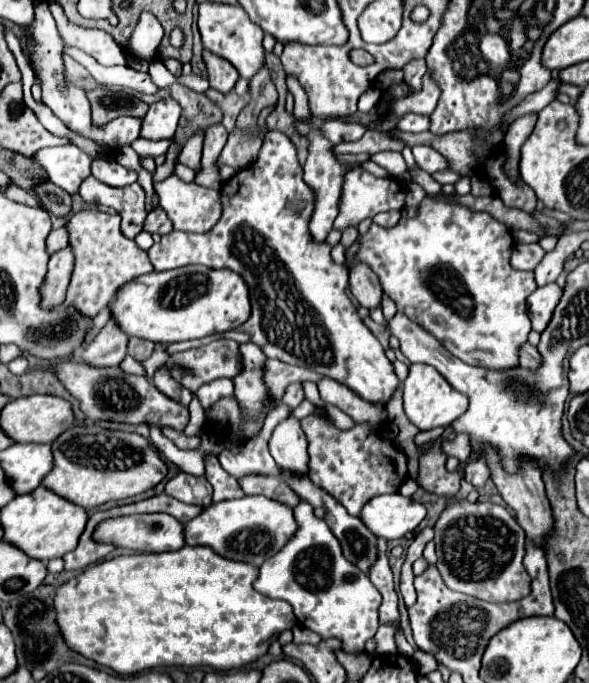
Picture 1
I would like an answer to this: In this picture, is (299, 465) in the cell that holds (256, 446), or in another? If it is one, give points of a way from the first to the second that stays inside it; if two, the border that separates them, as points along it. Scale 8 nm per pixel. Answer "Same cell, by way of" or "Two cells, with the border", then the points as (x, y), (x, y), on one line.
Two cells, with the border (281, 469), (276, 464), (274, 458), (271, 457), (268, 442), (273, 429), (291, 415)

